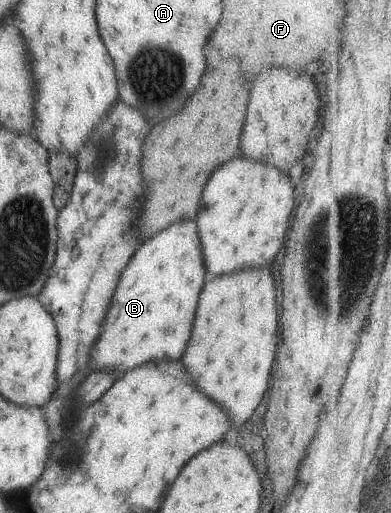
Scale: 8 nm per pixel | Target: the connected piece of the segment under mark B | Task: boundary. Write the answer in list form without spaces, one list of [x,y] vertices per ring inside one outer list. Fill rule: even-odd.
[[[193,219],[175,221],[151,239],[143,241],[141,247],[131,255],[127,267],[123,269],[117,289],[113,293],[111,305],[107,309],[105,321],[101,325],[101,335],[97,337],[93,349],[89,351],[87,371],[111,370],[116,379],[128,369],[149,361],[149,359],[179,359],[183,345],[189,339],[193,311],[197,305],[197,295],[203,285],[203,259],[197,239],[197,227]]]

